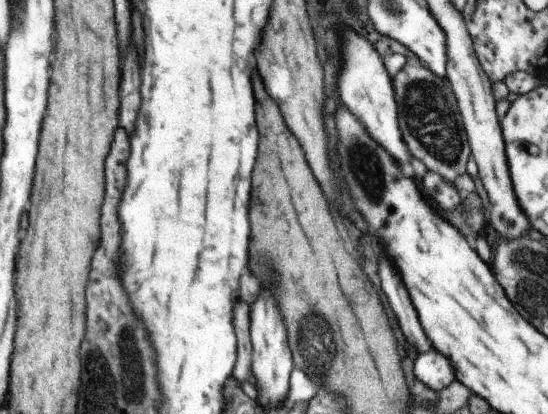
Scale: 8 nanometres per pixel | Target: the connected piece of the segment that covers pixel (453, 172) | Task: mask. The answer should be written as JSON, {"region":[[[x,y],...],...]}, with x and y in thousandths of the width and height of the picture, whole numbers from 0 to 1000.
{"region":[[[743,140],[737,162],[714,188],[721,239],[726,254],[724,278],[734,333],[746,367],[774,391],[781,413],[792,413],[828,442],[828,435],[850,415],[850,394],[859,374],[859,353],[839,275],[834,242],[827,239],[828,220],[814,184],[796,184],[768,145]]]}

